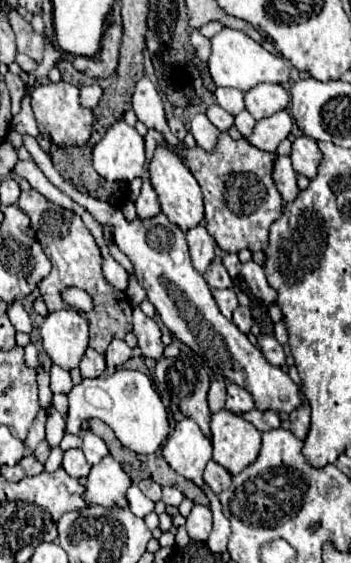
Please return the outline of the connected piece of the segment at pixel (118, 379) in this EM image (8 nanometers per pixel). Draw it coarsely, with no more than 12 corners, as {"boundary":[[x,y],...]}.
{"boundary":[[121,369],[69,393],[67,431],[105,421],[137,455],[155,453],[169,415],[151,377]]}

